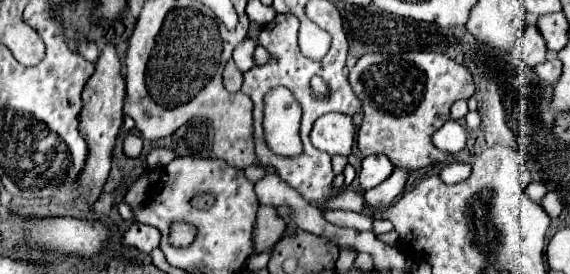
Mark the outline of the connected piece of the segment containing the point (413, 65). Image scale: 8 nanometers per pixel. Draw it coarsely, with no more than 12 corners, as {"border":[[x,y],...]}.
{"border":[[436,52],[364,54],[350,86],[360,154],[406,172],[448,160],[430,138],[474,94]]}

